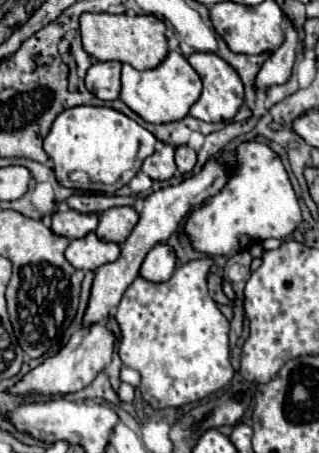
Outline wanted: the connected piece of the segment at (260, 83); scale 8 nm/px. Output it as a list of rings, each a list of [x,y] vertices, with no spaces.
[[[287,21],[285,41],[263,63],[263,67],[261,67],[261,71],[257,73],[257,79],[255,79],[255,89],[269,89],[273,85],[283,85],[283,83],[289,81],[293,61],[295,61],[295,55],[297,55],[297,43],[299,43],[299,35],[297,35],[295,27]]]

